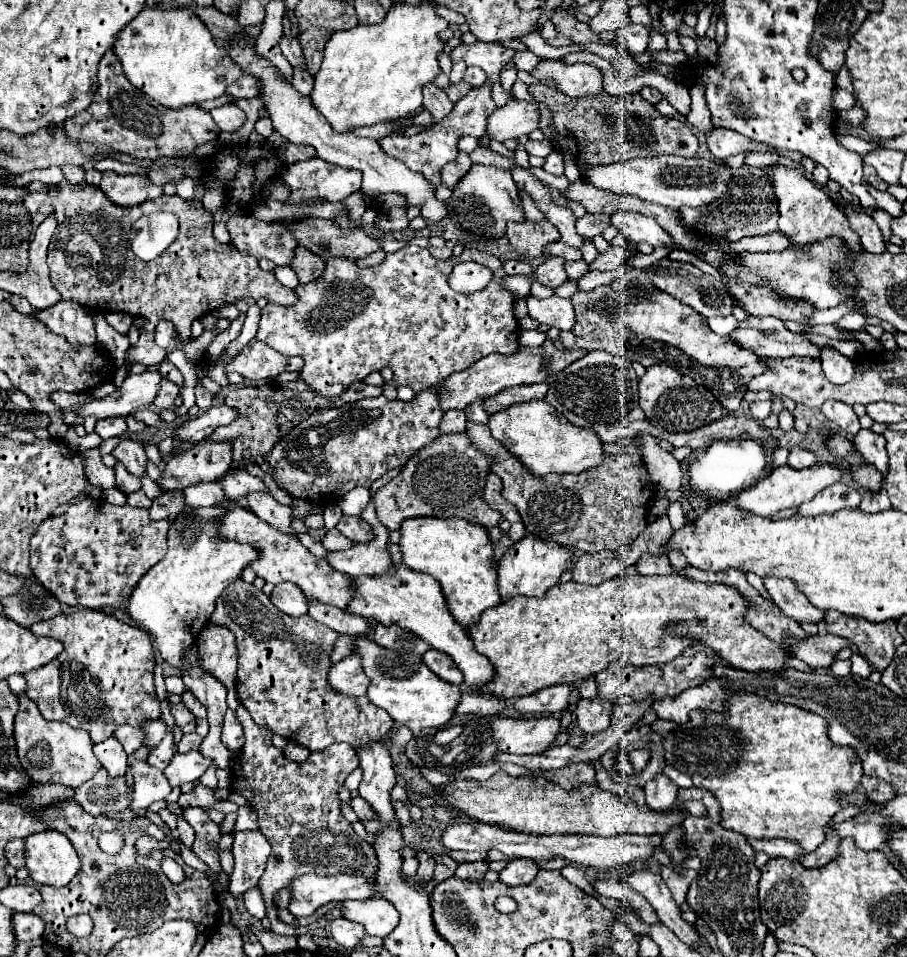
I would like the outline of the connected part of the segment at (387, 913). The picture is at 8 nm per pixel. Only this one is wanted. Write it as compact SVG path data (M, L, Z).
M372 897L364 901L344 901L342 903L342 917L362 923L368 935L386 937L398 925L400 913L388 899Z

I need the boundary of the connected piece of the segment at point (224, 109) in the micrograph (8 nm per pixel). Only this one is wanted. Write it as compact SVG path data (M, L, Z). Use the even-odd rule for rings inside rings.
M226 103L222 107L216 107L210 111L210 115L216 121L220 131L238 131L246 121L244 111L234 103Z

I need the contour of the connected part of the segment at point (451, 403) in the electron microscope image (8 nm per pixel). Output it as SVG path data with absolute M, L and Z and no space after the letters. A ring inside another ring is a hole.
M560 331L560 341L564 345L562 351L554 345L554 341L546 339L544 345L540 345L540 347L520 347L512 355L488 355L488 357L482 357L480 361L476 361L474 365L470 365L468 369L454 373L452 377L448 377L444 381L444 385L438 385L438 389L442 391L442 409L444 411L464 409L472 401L476 401L480 397L492 397L508 387L516 387L516 385L524 385L524 383L526 385L544 383L548 379L548 375L560 373L564 367L568 367L570 363L578 361L580 357L584 357L588 353L586 349L580 349L576 345L574 331Z

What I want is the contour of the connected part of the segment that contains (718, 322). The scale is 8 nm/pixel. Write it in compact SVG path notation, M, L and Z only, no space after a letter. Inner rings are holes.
M729 315L726 317L712 317L708 318L707 321L712 331L722 336L728 336L736 329L738 324L738 321L733 315Z

